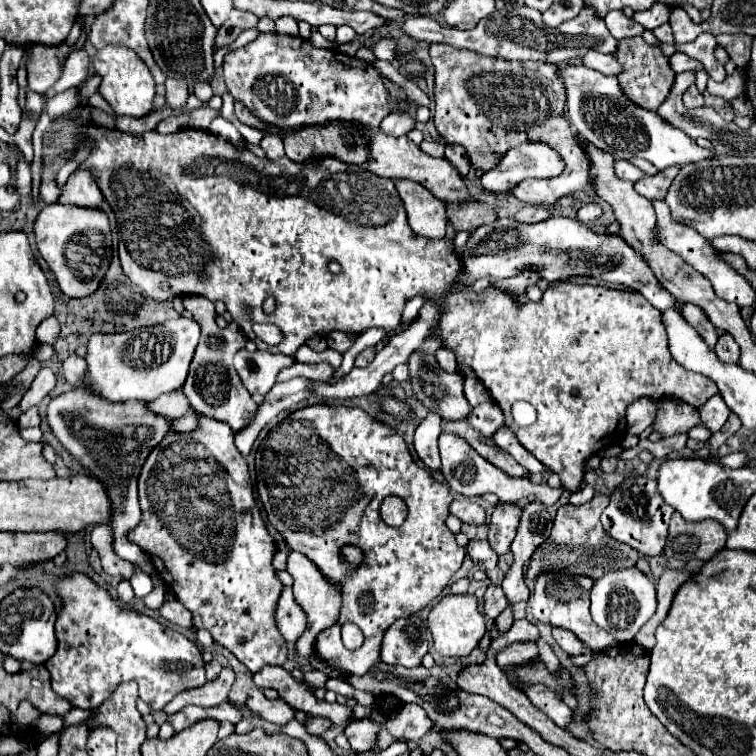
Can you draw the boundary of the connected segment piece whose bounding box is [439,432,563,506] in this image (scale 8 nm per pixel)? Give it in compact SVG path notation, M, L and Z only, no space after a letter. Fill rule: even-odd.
M443 432L439 438L439 452L441 452L441 474L445 476L445 482L449 484L451 492L461 494L461 496L481 496L487 492L493 492L499 496L503 502L515 502L515 500L539 500L545 506L551 506L560 499L563 488L554 489L548 484L533 484L529 480L519 480L511 478L499 468L491 466L485 458L481 458L469 444L467 440L453 436L451 432Z

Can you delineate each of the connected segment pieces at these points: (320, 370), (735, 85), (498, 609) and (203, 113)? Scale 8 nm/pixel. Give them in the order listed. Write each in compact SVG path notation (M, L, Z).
M293 362L289 368L283 368L277 374L277 382L291 380L295 376L303 376L303 378L317 380L317 382L327 382L333 376L333 368L327 362L321 362L321 364L301 364L301 362Z
M737 70L733 76L727 76L725 82L717 84L717 82L709 82L707 90L713 96L721 96L721 98L735 98L741 96L745 88L745 76L741 76L741 70Z
M489 586L483 598L483 614L489 616L491 620L495 620L507 606L507 598L503 594L501 586Z
M205 106L205 108L199 108L199 110L193 110L189 112L189 128L197 128L197 130L207 130L211 120L217 116L219 112Z

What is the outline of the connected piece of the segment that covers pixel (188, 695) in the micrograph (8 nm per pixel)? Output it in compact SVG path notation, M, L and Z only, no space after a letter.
M223 668L223 670L221 670L211 682L207 682L205 686L201 686L201 688L191 688L191 690L183 690L179 696L175 696L175 698L165 706L165 712L167 712L167 714L175 714L175 712L179 712L181 708L185 708L185 706L189 706L189 704L209 708L209 706L227 702L231 684L233 684L233 682L231 682L231 668Z

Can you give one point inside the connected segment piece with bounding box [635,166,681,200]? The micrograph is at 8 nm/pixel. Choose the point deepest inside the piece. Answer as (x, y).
(655, 187)

